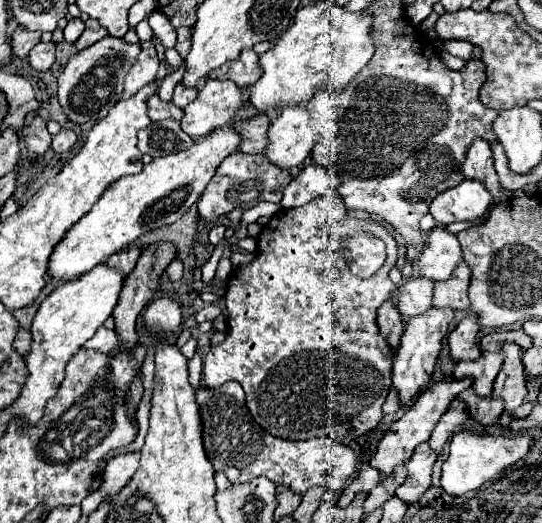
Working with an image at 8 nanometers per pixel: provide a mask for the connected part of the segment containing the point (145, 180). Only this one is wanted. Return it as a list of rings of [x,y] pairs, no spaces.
[[[247,100],[241,104],[241,108],[235,112],[235,116],[215,128],[211,134],[199,138],[193,142],[191,148],[173,152],[161,158],[155,158],[153,162],[145,164],[139,174],[119,178],[113,182],[103,196],[97,200],[97,204],[91,208],[89,214],[85,214],[63,238],[63,242],[55,248],[55,254],[51,256],[51,270],[49,276],[55,280],[75,280],[83,272],[89,272],[97,264],[105,262],[111,254],[119,252],[127,244],[135,242],[139,236],[147,234],[149,230],[167,226],[177,222],[193,202],[201,198],[201,192],[209,184],[209,180],[215,176],[217,166],[239,148],[241,144],[241,132],[237,130],[239,122],[245,122],[259,112],[253,108],[253,104]]]

